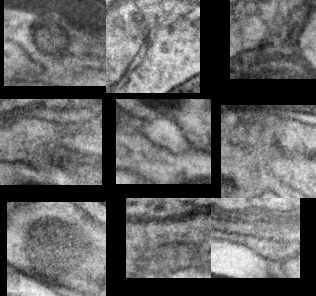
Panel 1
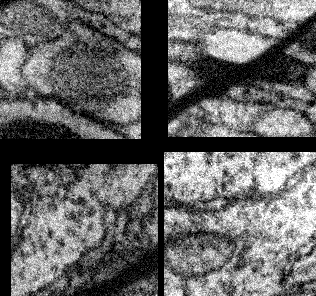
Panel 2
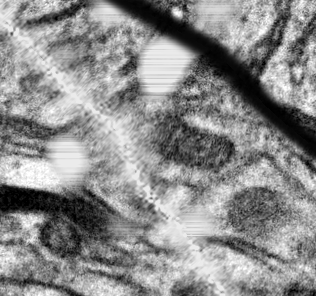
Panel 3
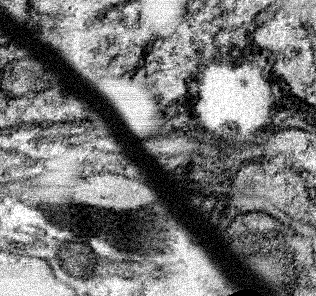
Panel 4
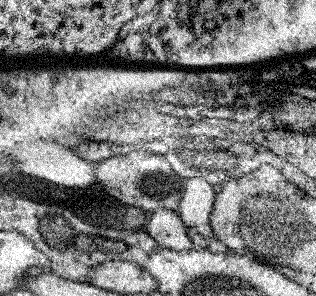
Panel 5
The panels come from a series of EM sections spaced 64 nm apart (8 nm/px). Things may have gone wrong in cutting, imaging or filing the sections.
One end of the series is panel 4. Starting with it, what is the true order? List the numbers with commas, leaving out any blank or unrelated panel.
4, 2, 5, 1, 3

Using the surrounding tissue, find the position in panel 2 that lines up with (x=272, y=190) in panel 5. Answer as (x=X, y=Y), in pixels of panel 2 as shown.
(x=81, y=40)

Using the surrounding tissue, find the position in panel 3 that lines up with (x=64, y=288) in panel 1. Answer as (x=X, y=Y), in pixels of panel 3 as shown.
(x=273, y=258)

